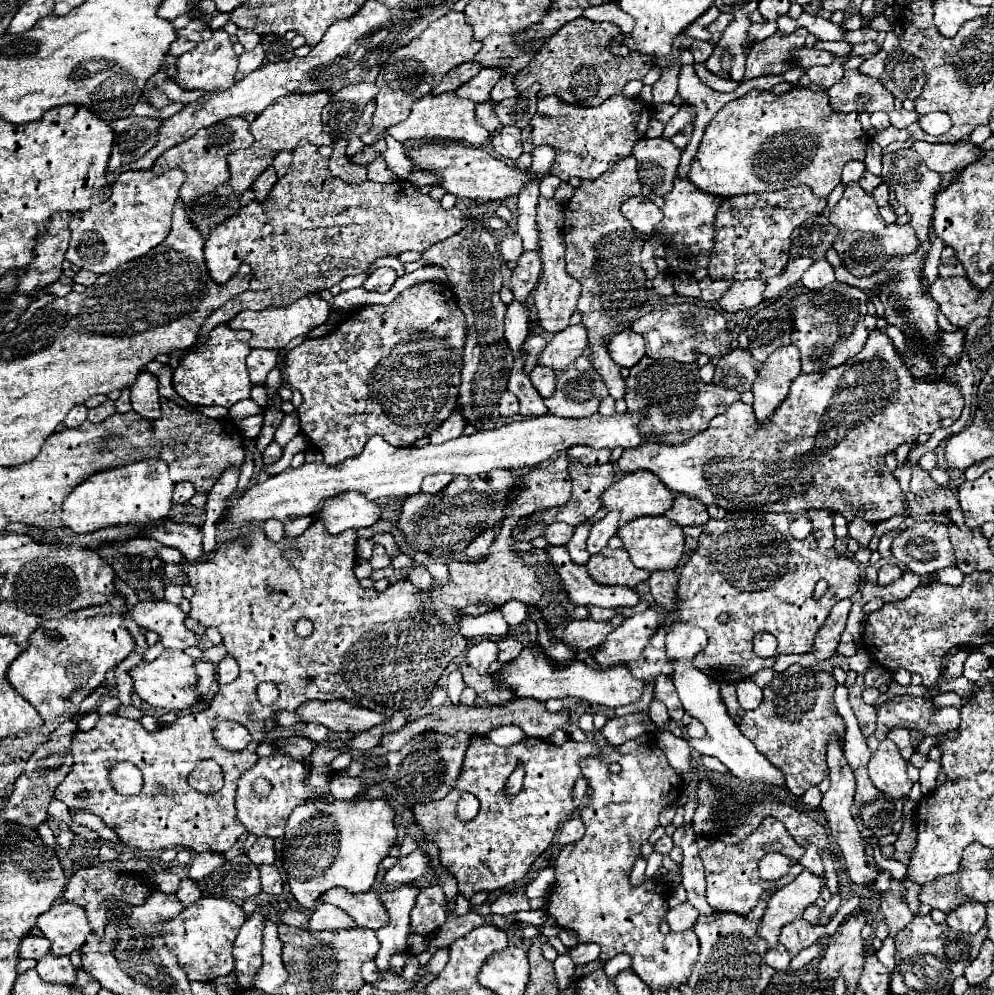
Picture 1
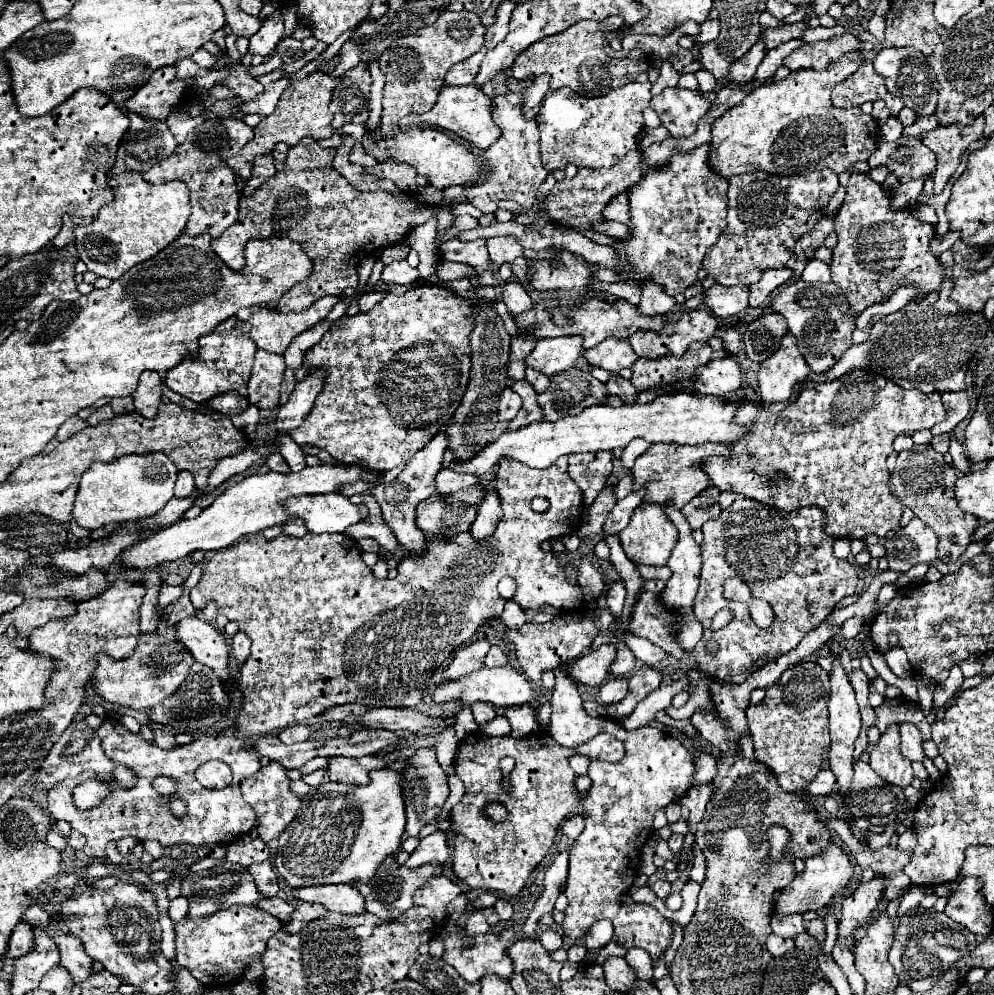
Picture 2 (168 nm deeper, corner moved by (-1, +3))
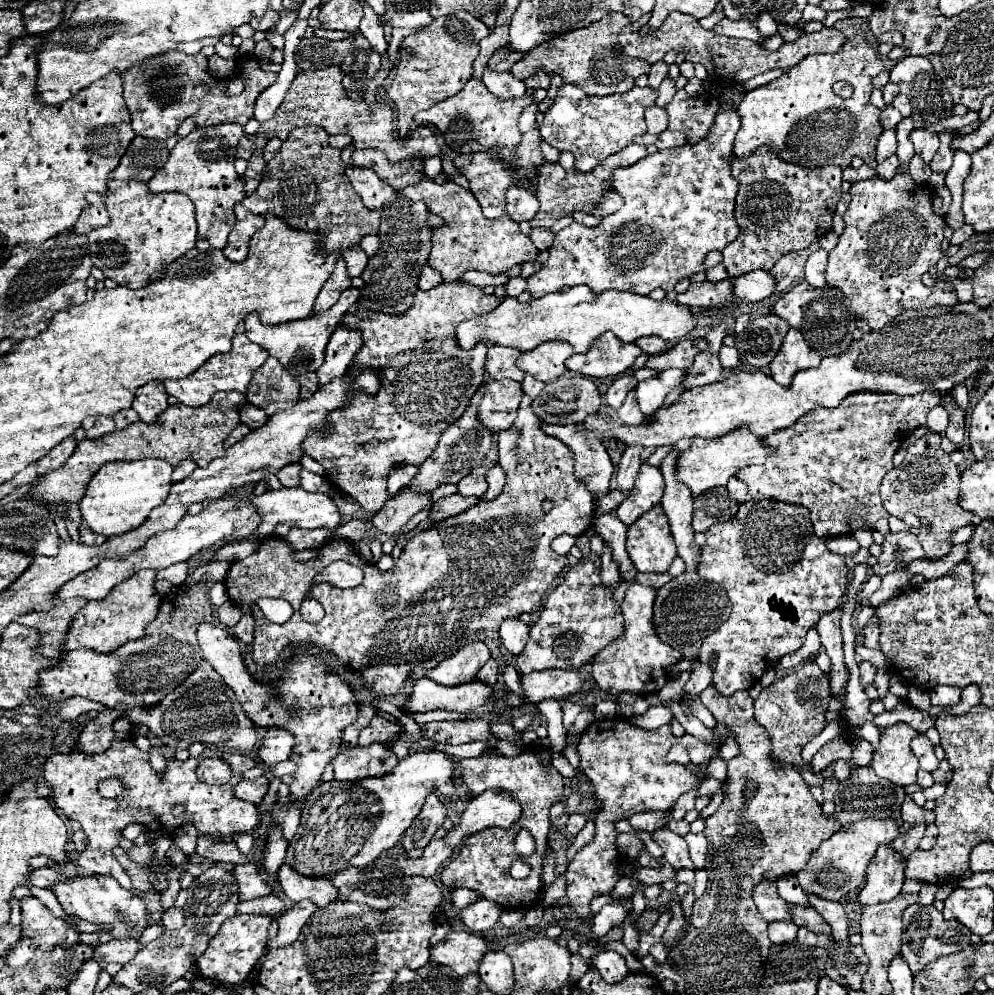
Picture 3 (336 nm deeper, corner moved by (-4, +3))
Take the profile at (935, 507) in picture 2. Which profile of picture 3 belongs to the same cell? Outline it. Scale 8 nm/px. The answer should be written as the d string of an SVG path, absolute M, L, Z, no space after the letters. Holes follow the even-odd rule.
M927 432L909 446L903 464L887 472L881 482L883 506L891 516L903 520L905 514L915 514L921 520L915 534L925 550L925 556L931 560L943 558L951 548L951 534L957 528L967 526L973 518L973 514L961 510L959 506L959 482L961 472L941 448L941 436L935 432Z

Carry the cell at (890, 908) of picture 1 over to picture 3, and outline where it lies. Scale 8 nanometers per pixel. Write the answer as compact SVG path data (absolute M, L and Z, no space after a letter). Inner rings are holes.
M921 822L921 824L913 824L911 830L909 830L907 834L903 834L903 836L897 836L897 840L893 840L891 846L897 848L897 850L907 858L907 856L919 846L919 840L923 838L925 828L927 828L925 822Z

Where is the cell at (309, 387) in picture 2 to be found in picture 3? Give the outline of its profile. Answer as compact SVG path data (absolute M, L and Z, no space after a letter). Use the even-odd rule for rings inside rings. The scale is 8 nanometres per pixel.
M339 324L337 330L333 332L333 338L329 340L329 346L325 352L325 362L317 370L319 384L325 386L333 378L339 378L343 372L347 372L347 368L353 362L353 356L359 352L361 344L363 344L363 336L359 330L345 328Z

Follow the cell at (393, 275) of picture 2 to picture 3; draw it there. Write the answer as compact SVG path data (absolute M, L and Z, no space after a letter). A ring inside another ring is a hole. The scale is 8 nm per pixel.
M429 264L423 266L423 272L421 272L421 278L419 278L419 288L421 290L431 290L435 286L439 286L443 282L441 274L437 270L433 270Z

